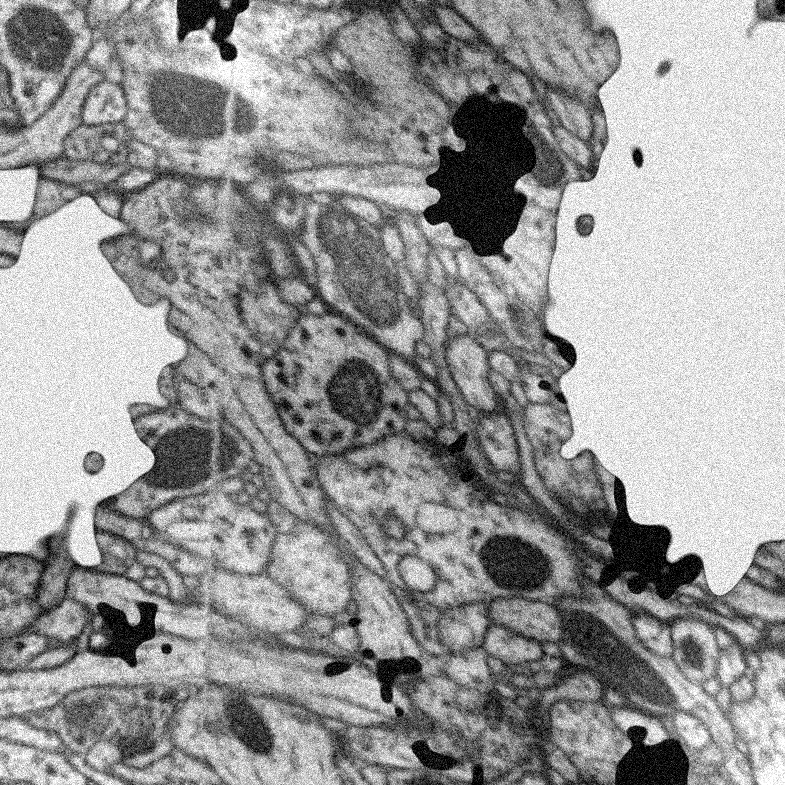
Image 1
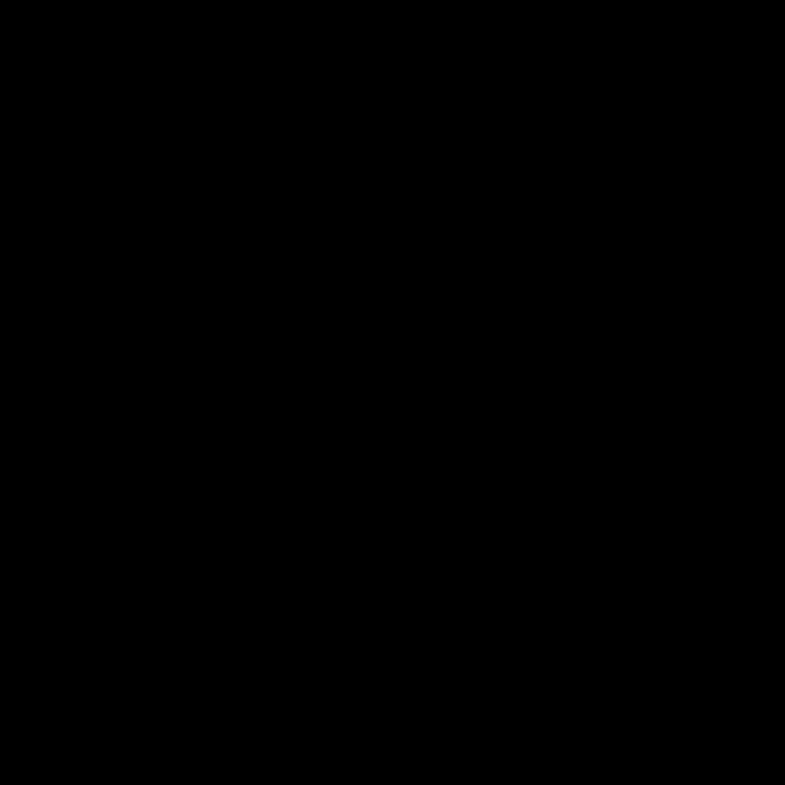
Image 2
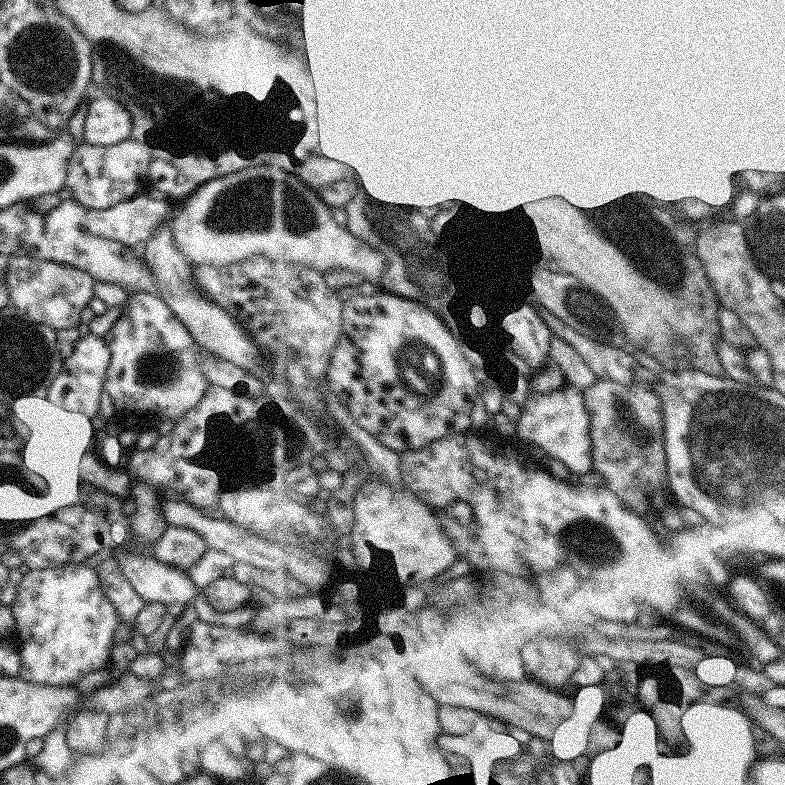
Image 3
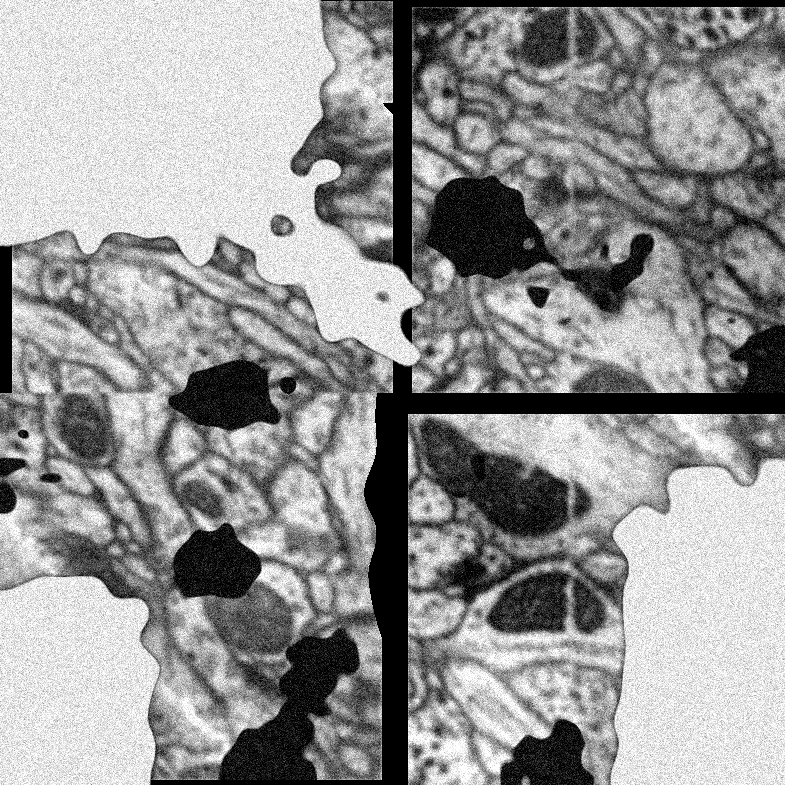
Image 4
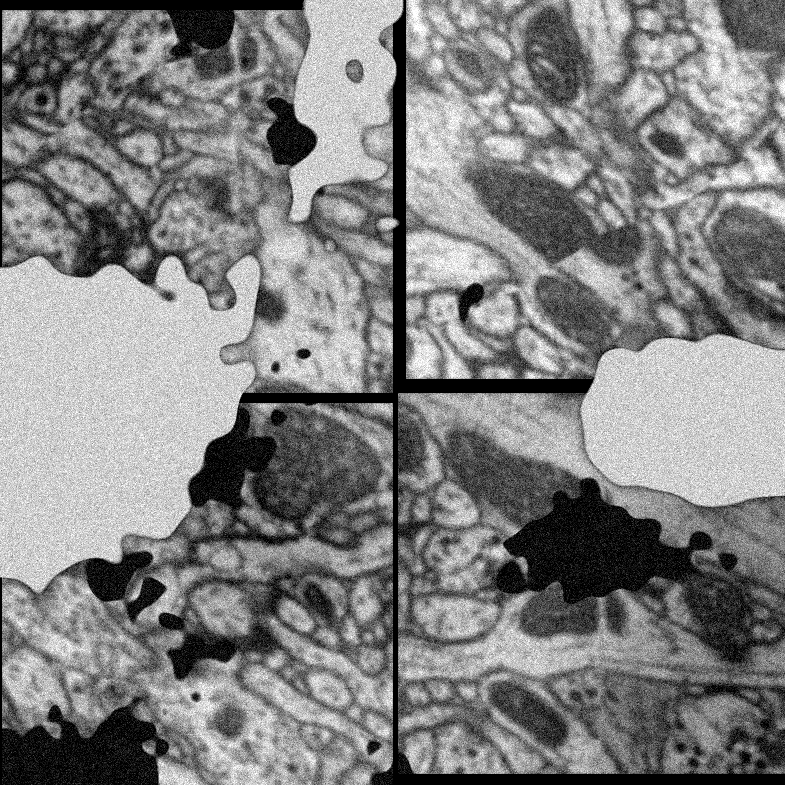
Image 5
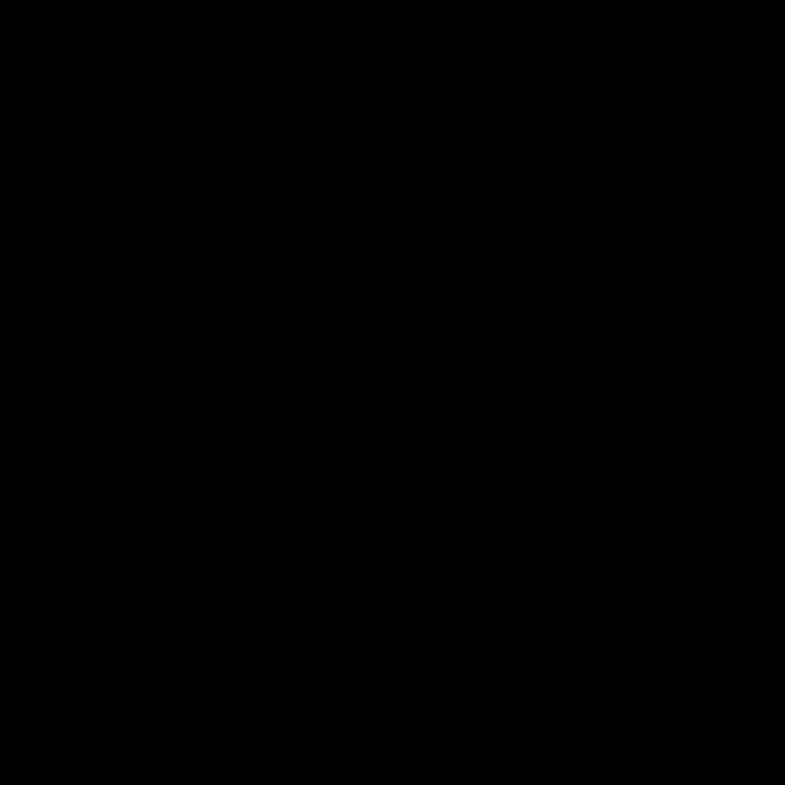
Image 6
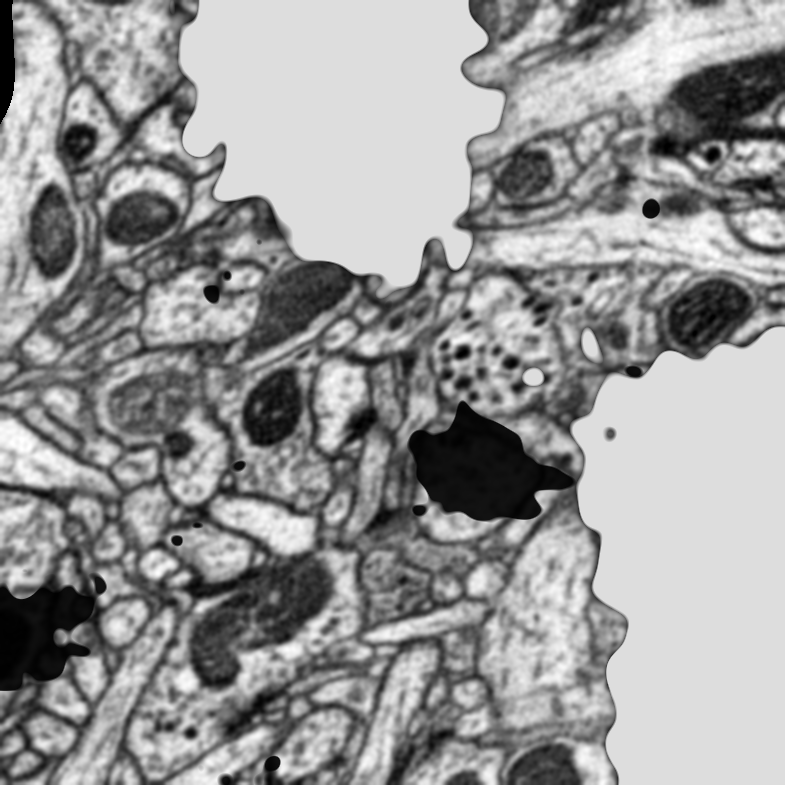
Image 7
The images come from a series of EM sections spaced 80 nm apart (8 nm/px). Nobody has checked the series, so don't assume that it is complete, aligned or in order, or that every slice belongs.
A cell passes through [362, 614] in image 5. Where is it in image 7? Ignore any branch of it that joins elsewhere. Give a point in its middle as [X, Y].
[88, 509]

